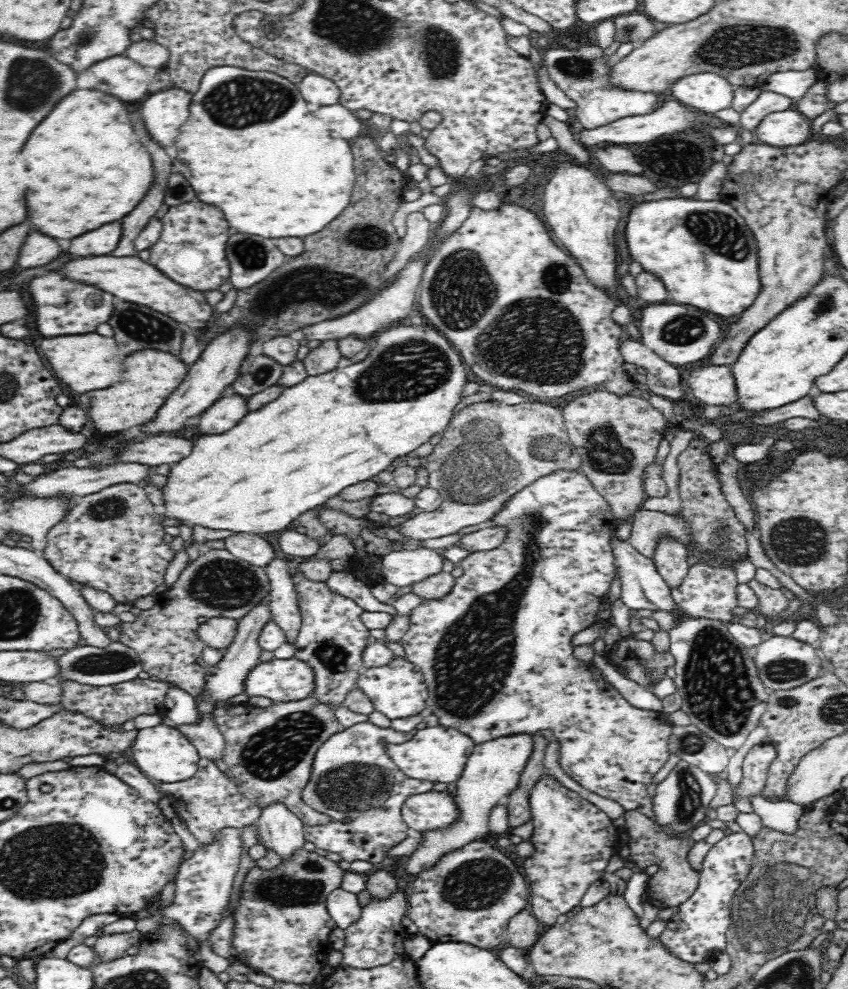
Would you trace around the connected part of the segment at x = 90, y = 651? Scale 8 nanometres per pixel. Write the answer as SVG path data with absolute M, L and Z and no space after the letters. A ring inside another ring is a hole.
M112 642L109 648L95 648L80 644L74 649L68 649L63 656L56 658L56 660L59 669L53 682L57 684L72 680L89 686L109 686L135 680L139 678L138 674L143 670L138 654L120 642Z

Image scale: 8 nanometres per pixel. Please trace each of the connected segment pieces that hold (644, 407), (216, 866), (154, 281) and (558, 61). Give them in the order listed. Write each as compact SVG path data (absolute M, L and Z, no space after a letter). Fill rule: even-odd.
M602 388L568 398L560 410L566 434L579 453L580 472L609 502L620 522L637 512L649 496L643 487L645 468L654 462L668 421L650 401L628 394L614 394Z
M226 826L216 833L214 842L201 847L192 858L183 860L175 875L176 893L174 901L164 910L164 916L177 920L199 944L202 965L216 973L229 971L230 962L212 949L209 936L218 928L230 904L234 876L238 872L242 856L241 829Z
M90 256L90 258L74 258L62 268L58 268L66 278L76 280L76 282L86 282L90 286L98 286L100 290L106 290L120 300L134 302L142 306L148 306L152 310L158 311L182 324L187 324L194 330L200 330L206 326L210 316L216 310L206 303L204 294L190 290L158 271L153 264L140 260L138 256Z
M630 42L621 43L617 51L613 54L614 59L606 62L602 59L604 49L599 45L590 46L586 44L584 49L550 48L540 51L542 63L547 68L550 78L558 85L560 90L566 93L576 104L576 114L582 128L592 130L605 124L610 124L619 118L627 116L648 114L652 106L656 104L654 93L644 93L638 91L622 90L612 87L608 81L610 65L613 61L627 56L633 51Z

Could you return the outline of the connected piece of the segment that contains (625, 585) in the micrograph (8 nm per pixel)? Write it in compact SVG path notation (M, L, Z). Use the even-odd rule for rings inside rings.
M615 534L610 538L610 546L617 568L617 577L620 579L620 601L631 610L645 614L652 610L672 610L674 599L670 595L670 587L664 582L662 575L658 574L654 561L638 553L629 542L620 540Z

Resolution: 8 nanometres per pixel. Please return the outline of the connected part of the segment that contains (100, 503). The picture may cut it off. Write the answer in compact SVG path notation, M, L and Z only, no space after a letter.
M122 482L103 488L94 494L82 496L47 534L47 545L42 555L64 577L111 594L117 602L133 603L140 596L153 594L154 588L164 582L168 564L174 552L168 545L159 506L148 499L144 489L134 482Z

